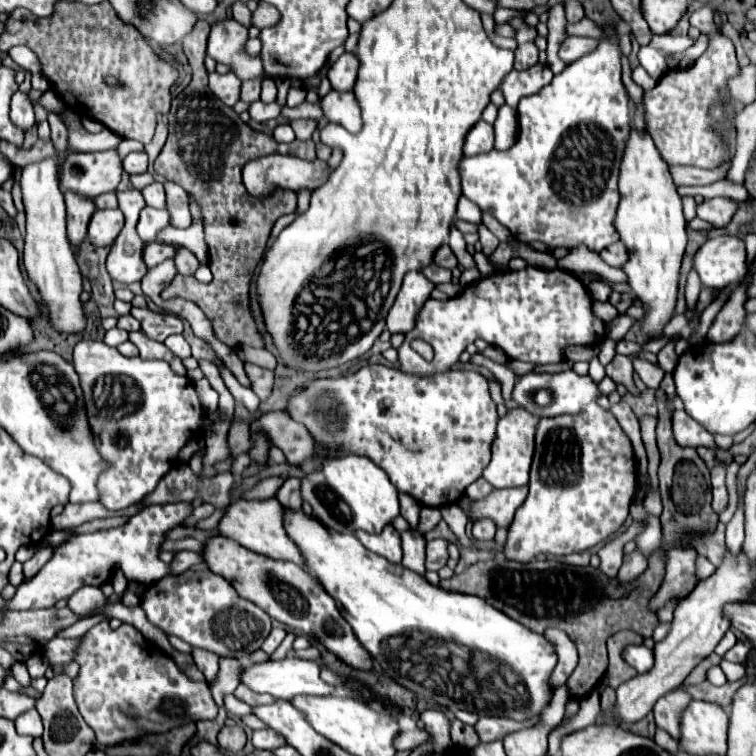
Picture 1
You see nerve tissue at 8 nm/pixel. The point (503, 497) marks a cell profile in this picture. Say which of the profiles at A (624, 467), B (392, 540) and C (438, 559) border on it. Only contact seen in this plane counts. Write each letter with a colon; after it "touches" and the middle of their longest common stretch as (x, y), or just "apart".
A: touches (519, 505)
B: apart
C: apart

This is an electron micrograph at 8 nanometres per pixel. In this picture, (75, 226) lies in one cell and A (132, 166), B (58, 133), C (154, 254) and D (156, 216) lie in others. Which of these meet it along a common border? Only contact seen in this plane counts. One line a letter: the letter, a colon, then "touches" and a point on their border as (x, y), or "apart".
A: apart
B: apart
C: apart
D: apart

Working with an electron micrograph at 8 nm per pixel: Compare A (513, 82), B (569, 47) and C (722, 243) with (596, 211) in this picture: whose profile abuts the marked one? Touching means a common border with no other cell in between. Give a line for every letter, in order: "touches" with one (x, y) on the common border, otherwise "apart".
A: touches (535, 93)
B: touches (584, 54)
C: apart

